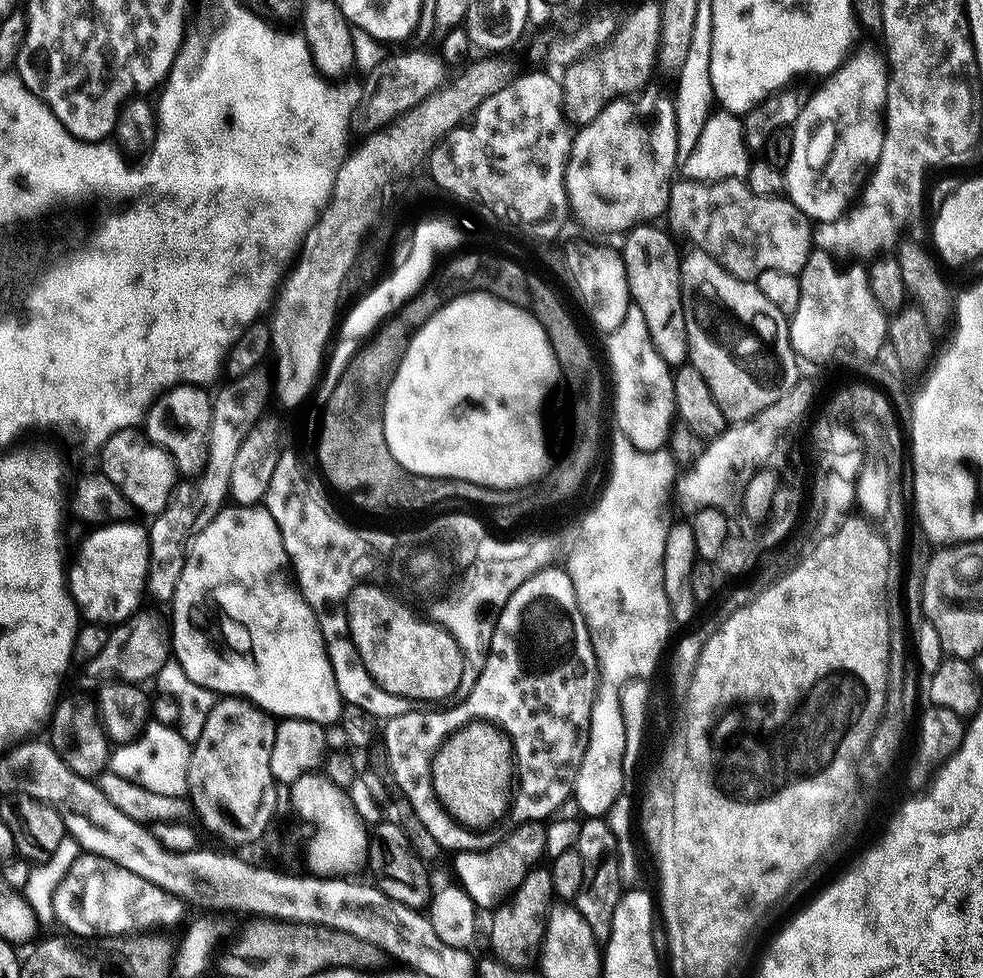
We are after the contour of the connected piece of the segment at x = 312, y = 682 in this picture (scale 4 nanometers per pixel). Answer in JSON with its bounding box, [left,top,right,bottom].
[170,506,344,724]

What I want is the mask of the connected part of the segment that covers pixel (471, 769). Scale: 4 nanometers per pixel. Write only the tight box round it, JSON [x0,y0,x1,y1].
[432,721,515,830]

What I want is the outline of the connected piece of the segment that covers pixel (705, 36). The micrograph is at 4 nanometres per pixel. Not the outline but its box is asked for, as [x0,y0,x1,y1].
[674,2,716,165]

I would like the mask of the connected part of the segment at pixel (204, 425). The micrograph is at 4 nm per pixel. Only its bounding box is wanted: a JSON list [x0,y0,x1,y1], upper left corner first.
[142,384,212,478]

